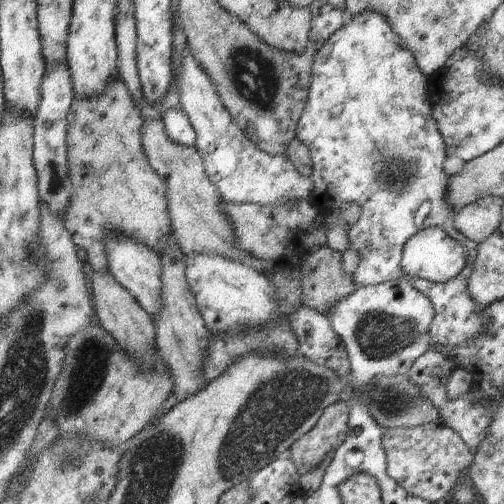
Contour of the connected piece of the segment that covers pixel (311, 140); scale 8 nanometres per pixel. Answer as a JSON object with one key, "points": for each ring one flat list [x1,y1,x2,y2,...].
{"points":[[365,11,352,16,352,20,347,24,347,26,338,28,332,35,329,35,329,38,326,38,326,41,321,45,321,48,318,48,317,52,314,54,309,76,310,87,307,91,306,100,303,102,303,110,296,122,294,138,300,140,307,147,310,154,311,174,308,177,312,182,313,189,308,200,318,208,319,214,325,215,329,211,334,211,336,206,341,203,354,202,359,205,360,217,348,227,348,231,344,236,345,247,351,247,360,258,360,263,352,272,351,278,357,286,364,287,405,276,400,265,402,246,405,244,405,241,408,238,411,238,411,235,414,235,416,232,419,232,424,228,440,228,445,232,445,234,447,234,447,236,450,236,453,240,456,240,461,244,461,246,465,247,465,250,468,252,468,256,466,257,466,265,464,268,461,269,461,272,459,272,455,278,444,283,434,283,427,279,420,279,419,277,405,276,405,278,413,288,422,292,433,305,433,318,430,327,427,330,427,336,429,337,431,344,442,344,443,346,451,347,470,345,478,335,481,335,484,332,485,324,484,318,482,317,485,307,480,304,476,304,476,302,471,298,470,292,466,287,468,276,470,275,474,259,476,258,477,244,472,240,465,238,460,232,455,230,452,219,454,210,450,208,448,202,445,200,449,177,443,173,443,167,441,167,441,164,443,164,446,154,444,151,443,139,441,138,436,127,436,122,432,117,432,110,427,96,427,77,419,72,414,58,409,54,409,51,401,49,398,46,398,36,388,27,385,19,380,14,373,11]]}

